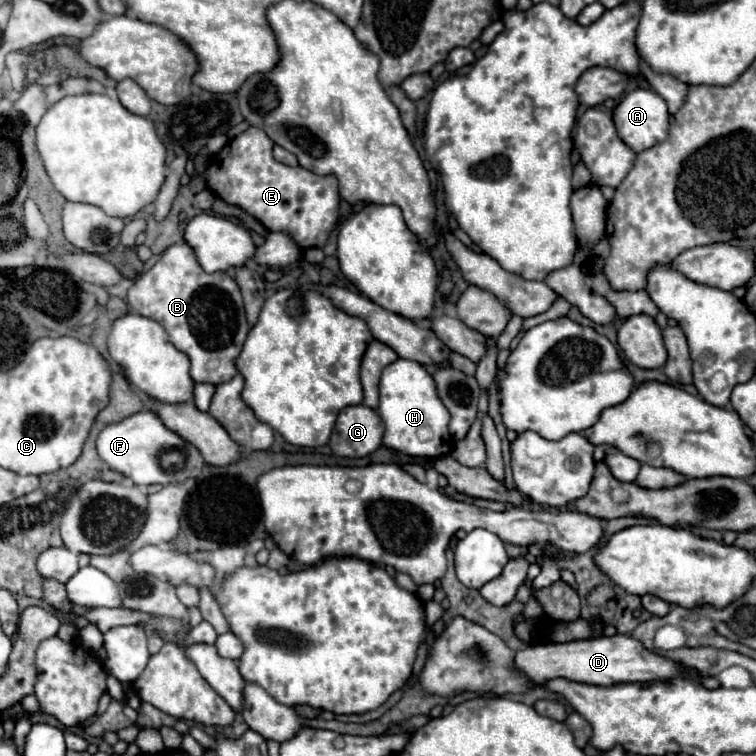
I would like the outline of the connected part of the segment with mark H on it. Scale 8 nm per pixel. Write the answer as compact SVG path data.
M397 358L383 368L377 414L385 422L383 444L391 450L419 458L441 458L453 450L453 438L447 432L447 408L443 408L443 402L435 392L431 374L419 362Z

